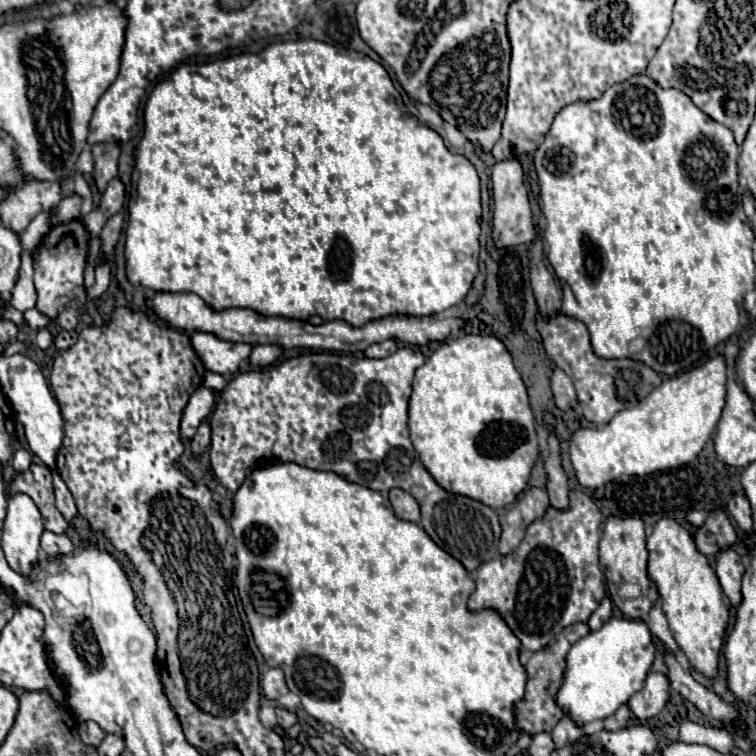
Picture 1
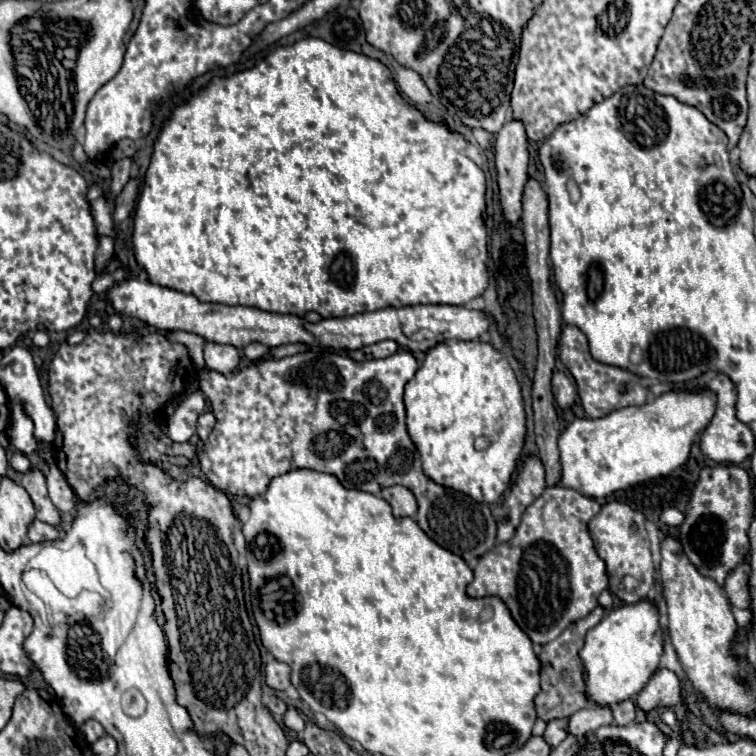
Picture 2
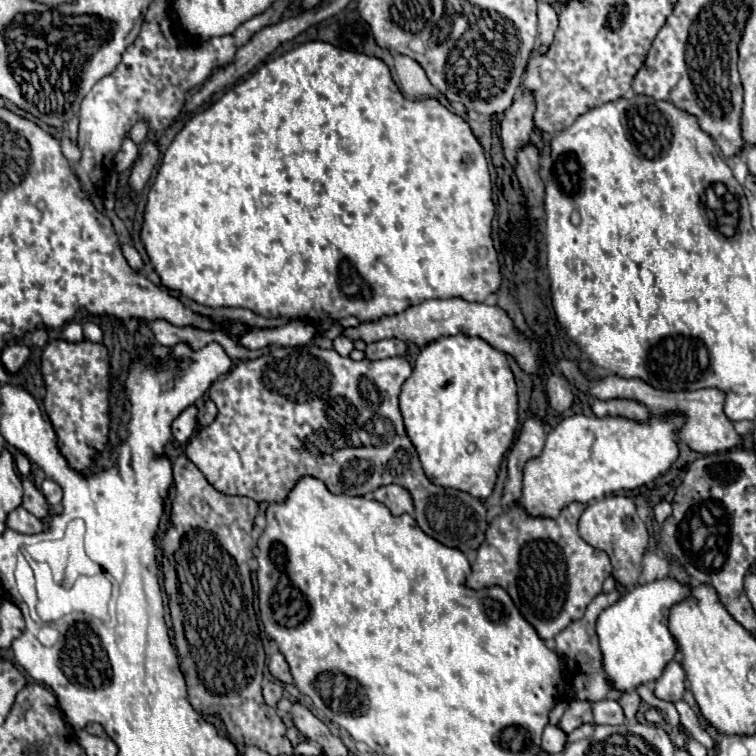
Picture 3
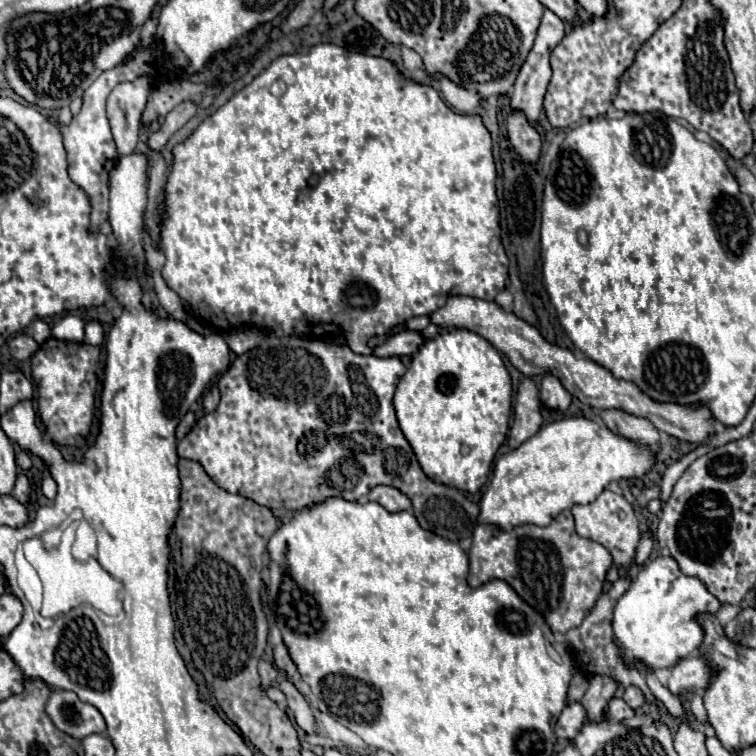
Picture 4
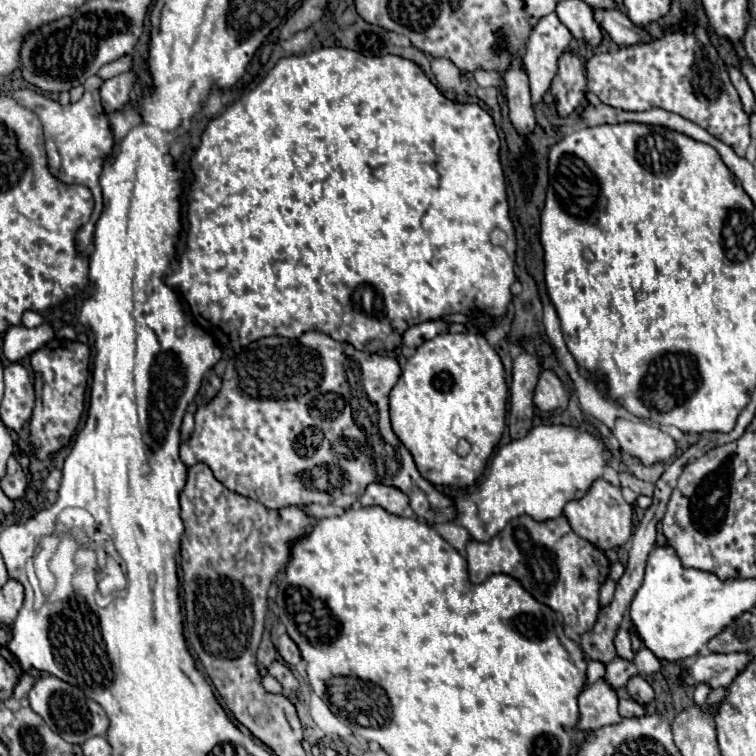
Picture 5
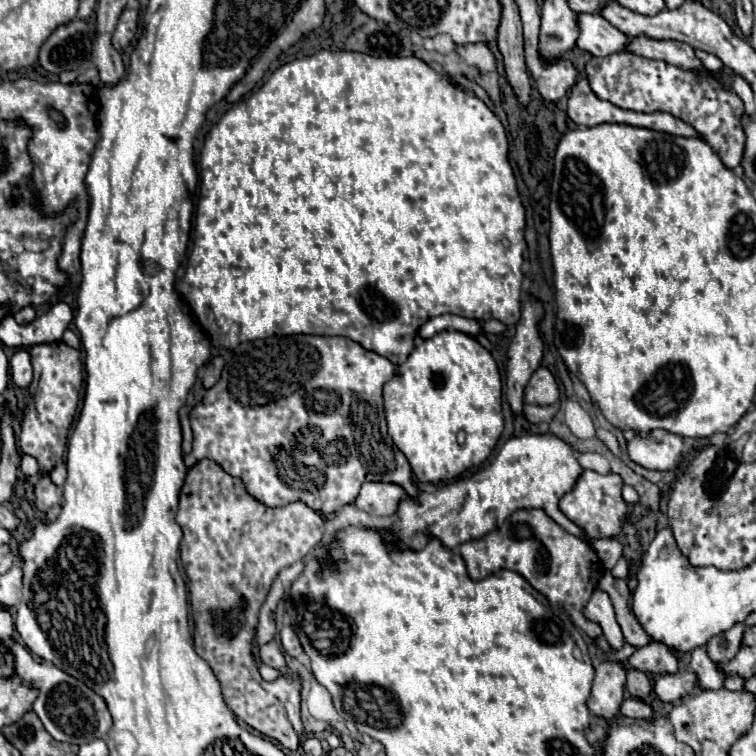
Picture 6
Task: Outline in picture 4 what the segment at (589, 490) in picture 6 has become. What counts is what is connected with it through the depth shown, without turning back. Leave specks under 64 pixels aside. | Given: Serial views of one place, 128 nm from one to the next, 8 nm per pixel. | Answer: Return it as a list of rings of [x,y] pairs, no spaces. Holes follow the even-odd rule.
[[[604,490],[592,504],[574,506],[572,516],[576,522],[578,536],[590,538],[590,540],[602,544],[610,554],[614,554],[612,558],[614,558],[616,566],[632,566],[636,546],[640,540],[640,528],[638,528],[638,518],[634,514],[634,508],[626,502],[626,498],[622,494]]]

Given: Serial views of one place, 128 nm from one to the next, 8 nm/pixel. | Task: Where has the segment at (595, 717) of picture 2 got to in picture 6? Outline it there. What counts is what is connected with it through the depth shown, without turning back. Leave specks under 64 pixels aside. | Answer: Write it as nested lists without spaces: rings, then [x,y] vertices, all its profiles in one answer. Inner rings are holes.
[[[638,698],[624,700],[622,706],[620,706],[620,712],[624,716],[628,716],[628,718],[644,718],[644,720],[652,718],[652,714],[654,714],[652,706],[646,704],[646,702],[642,702],[642,700],[638,700]]]

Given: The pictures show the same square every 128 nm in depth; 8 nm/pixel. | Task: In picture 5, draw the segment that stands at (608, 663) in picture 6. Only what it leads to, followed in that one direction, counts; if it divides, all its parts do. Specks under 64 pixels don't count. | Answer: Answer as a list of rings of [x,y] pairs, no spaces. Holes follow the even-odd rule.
[[[604,678],[586,686],[578,698],[582,730],[598,730],[608,724],[618,724],[622,716],[618,714],[618,692]]]

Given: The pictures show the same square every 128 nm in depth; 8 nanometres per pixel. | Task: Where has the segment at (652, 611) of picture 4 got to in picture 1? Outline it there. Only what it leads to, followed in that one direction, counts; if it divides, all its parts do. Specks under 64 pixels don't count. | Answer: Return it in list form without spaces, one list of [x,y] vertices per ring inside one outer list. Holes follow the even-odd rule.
[[[610,618],[608,622],[604,622],[600,630],[594,630],[588,636],[580,638],[568,652],[568,658],[566,658],[568,668],[564,674],[564,684],[558,692],[558,704],[564,708],[568,716],[572,716],[578,722],[578,726],[612,716],[622,704],[628,702],[628,698],[634,692],[638,692],[644,686],[646,674],[650,672],[652,662],[654,662],[654,654],[656,654],[656,646],[652,642],[652,634],[644,620]]]

